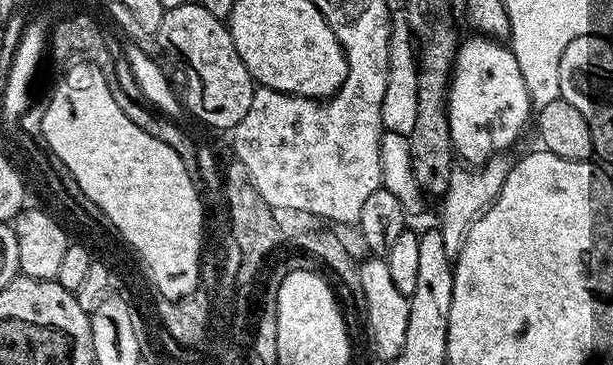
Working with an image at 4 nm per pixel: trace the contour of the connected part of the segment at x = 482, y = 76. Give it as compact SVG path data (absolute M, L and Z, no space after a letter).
M471 35L471 38L464 40L459 49L455 52L455 67L451 71L451 84L447 87L447 119L449 121L449 135L451 136L451 146L455 148L458 160L466 163L468 166L475 167L487 160L489 157L503 155L508 152L507 148L519 137L519 132L523 129L523 124L530 122L533 117L533 106L525 83L521 79L521 67L517 67L517 59L513 51L503 43L492 43L488 38L482 35Z

